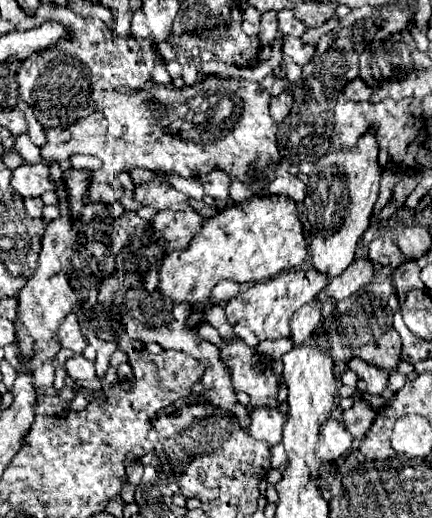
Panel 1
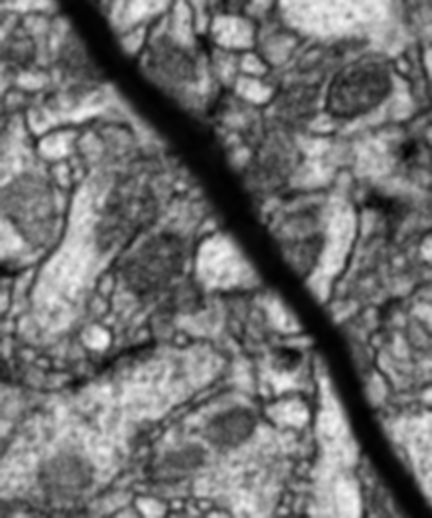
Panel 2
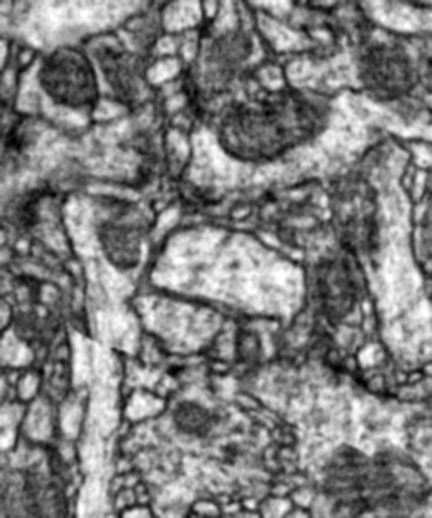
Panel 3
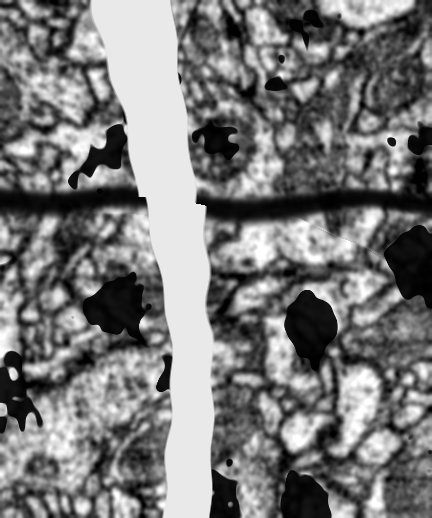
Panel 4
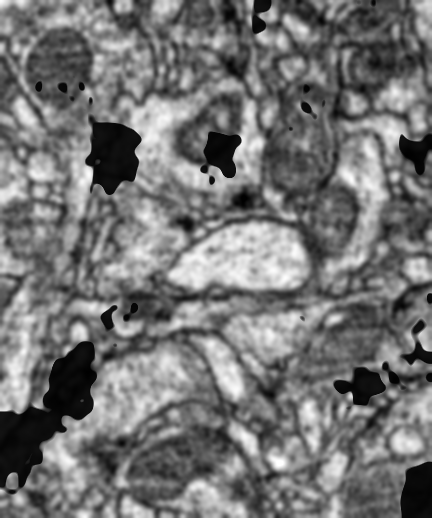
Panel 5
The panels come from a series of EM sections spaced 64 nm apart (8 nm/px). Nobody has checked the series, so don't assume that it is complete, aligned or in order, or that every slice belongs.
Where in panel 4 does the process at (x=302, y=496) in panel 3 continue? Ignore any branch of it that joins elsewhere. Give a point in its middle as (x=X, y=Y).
(x=82, y=507)

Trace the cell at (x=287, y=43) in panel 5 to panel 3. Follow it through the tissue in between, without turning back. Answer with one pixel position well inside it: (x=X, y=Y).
(x=169, y=44)

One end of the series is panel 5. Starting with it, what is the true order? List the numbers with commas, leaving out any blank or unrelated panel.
5, 4, 1, 2, 3

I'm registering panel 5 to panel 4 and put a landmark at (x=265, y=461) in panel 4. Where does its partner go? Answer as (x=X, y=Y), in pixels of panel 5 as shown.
(x=253, y=481)

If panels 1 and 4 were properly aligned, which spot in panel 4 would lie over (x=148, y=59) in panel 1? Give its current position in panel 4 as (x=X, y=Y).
(x=86, y=86)

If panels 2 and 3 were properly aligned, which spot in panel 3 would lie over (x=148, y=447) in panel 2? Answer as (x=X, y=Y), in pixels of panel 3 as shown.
(x=282, y=449)

